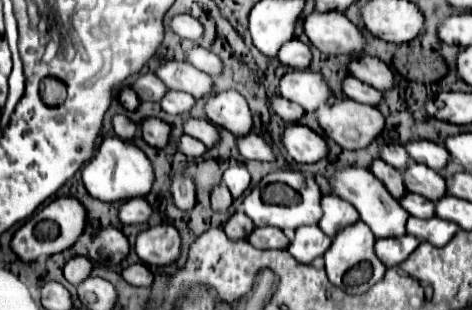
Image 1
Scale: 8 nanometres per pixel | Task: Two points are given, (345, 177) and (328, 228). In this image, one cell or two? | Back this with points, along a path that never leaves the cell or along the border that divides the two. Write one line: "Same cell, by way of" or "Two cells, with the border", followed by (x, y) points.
Two cells, with the border (331, 193), (354, 206), (358, 211), (359, 219)

